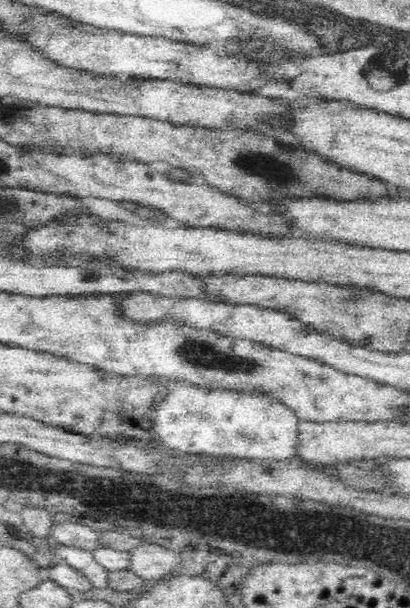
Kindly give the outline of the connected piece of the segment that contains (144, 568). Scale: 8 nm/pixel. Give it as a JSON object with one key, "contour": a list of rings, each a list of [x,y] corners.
{"contour":[[[140,545],[130,552],[132,552],[130,569],[153,583],[161,581],[160,577],[168,577],[168,573],[176,571],[182,565],[182,555],[162,545]]]}

